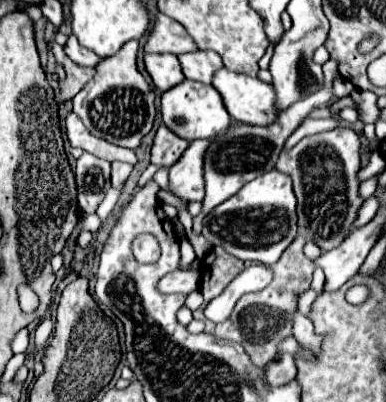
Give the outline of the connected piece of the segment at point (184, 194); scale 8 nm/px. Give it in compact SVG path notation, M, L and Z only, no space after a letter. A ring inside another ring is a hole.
M193 140L189 148L183 152L179 162L169 168L169 184L171 190L185 200L203 200L205 182L203 182L203 158L207 146L213 140Z

